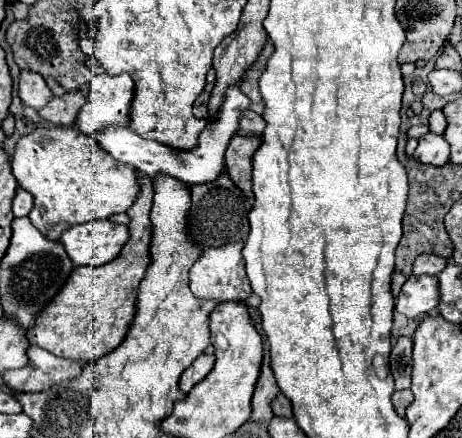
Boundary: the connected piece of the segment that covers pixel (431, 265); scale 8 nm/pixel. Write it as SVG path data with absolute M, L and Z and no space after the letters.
M421 254L421 256L417 256L417 260L413 262L413 276L421 276L421 274L435 276L435 274L439 274L443 268L445 268L445 260L443 260L443 258L433 256L433 254Z

